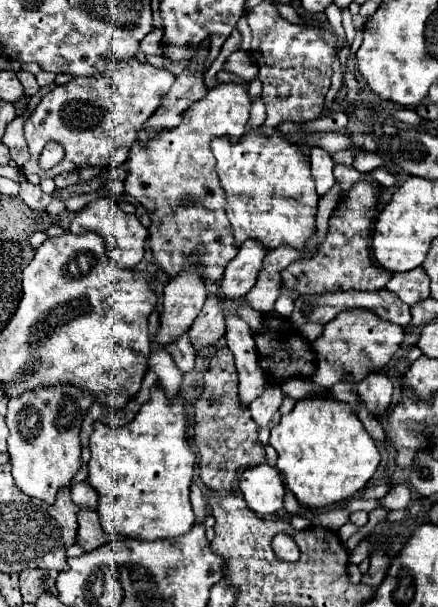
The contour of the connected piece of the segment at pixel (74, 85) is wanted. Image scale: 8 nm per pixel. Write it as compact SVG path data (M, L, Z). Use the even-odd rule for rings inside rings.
M124 58L124 66L110 62L100 78L72 78L68 84L54 86L54 90L40 100L34 114L24 122L24 138L28 142L30 158L22 172L56 178L62 172L80 170L84 166L122 166L128 160L138 126L154 114L158 102L170 90L174 80L174 74L164 68L154 68L138 58ZM48 142L62 144L66 154L52 170L38 170L38 154Z

